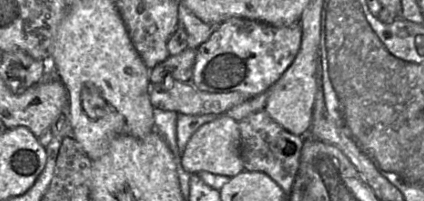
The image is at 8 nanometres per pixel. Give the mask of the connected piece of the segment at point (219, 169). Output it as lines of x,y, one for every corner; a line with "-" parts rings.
227,114
200,126
189,139
181,153
181,164
190,174
207,171
213,174
233,177
244,170
240,156
239,124

